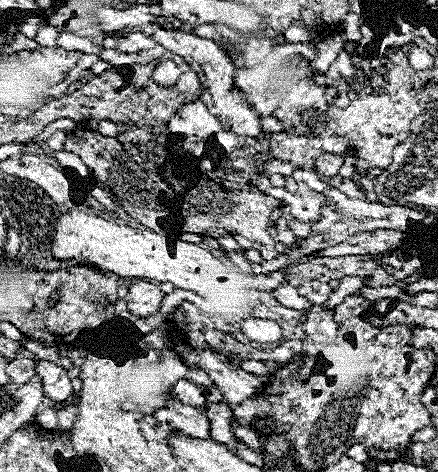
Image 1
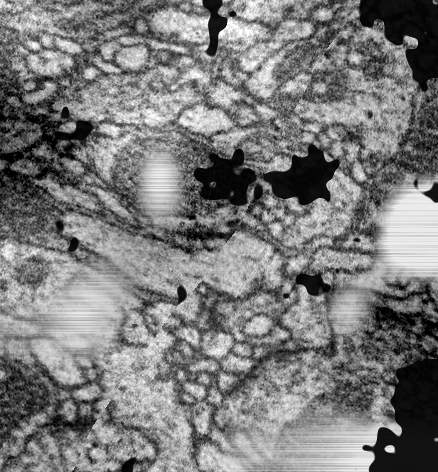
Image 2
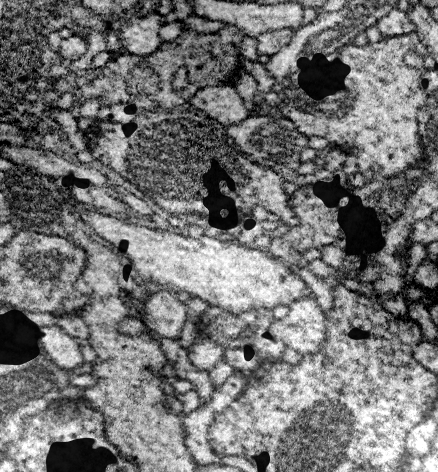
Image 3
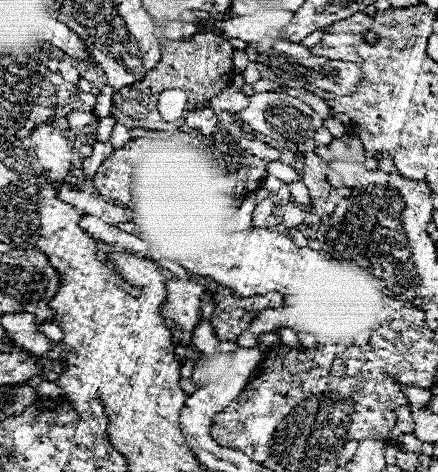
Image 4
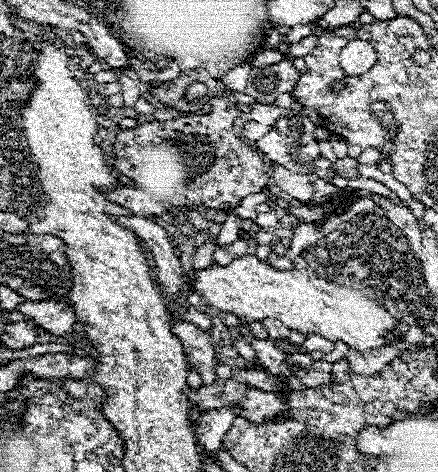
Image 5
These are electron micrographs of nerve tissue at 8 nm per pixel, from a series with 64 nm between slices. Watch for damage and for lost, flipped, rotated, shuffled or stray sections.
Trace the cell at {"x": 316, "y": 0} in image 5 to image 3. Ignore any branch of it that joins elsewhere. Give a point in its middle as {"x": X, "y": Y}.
{"x": 253, "y": 18}

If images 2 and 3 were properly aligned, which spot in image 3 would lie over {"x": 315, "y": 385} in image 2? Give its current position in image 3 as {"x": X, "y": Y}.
{"x": 312, "y": 392}

